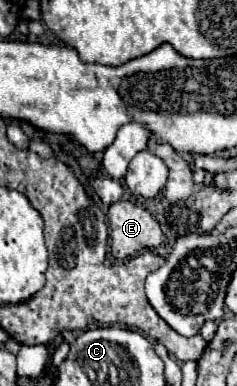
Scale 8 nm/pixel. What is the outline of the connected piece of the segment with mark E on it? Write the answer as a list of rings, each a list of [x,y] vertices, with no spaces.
[[[118,201],[108,211],[110,251],[116,259],[126,261],[142,249],[156,249],[164,233],[158,221],[142,207],[130,201]]]

